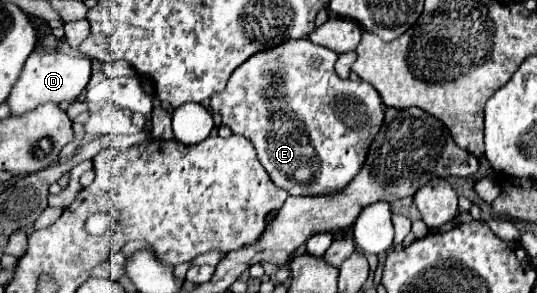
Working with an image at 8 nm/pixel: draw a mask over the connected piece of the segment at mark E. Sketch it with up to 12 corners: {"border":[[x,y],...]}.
{"border":[[308,38],[252,54],[210,108],[288,194],[360,170],[384,118]]}

